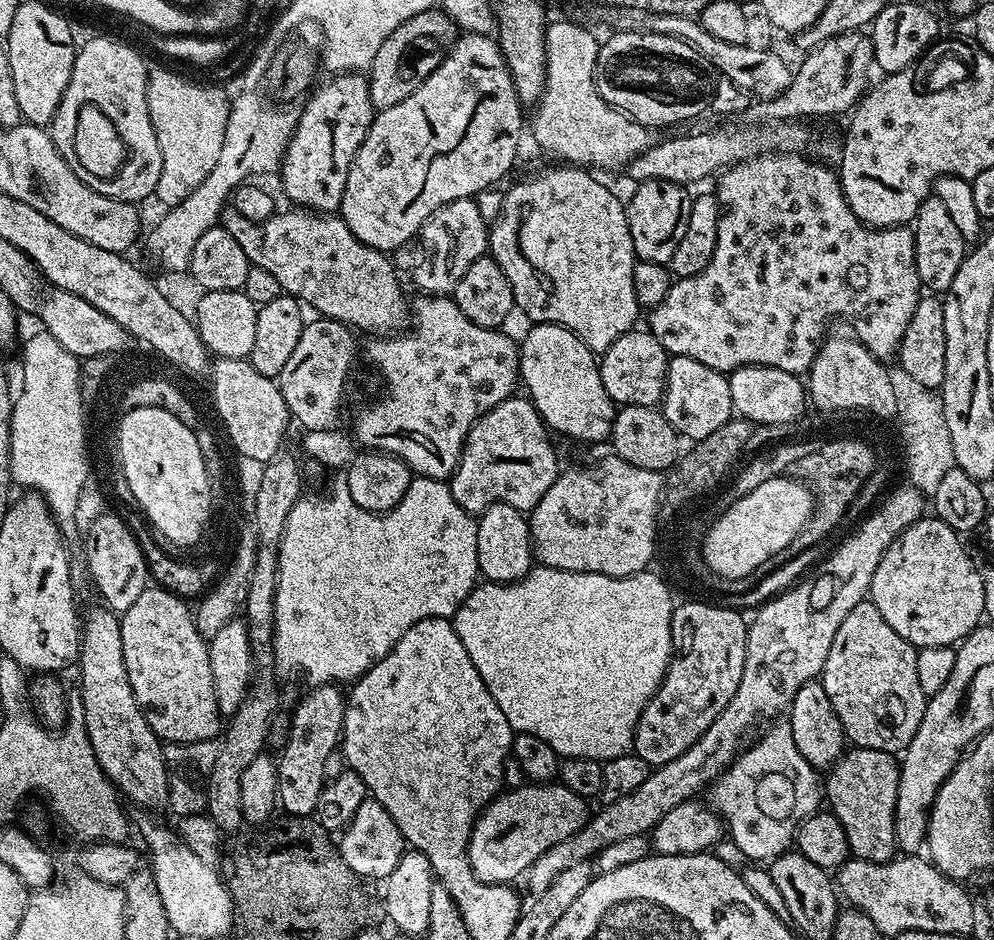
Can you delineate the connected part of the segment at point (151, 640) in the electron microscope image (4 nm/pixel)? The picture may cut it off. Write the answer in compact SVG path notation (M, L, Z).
M149 586L144 592L137 596L134 606L130 606L130 610L126 610L120 616L120 633L122 634L122 658L126 662L126 678L130 678L130 690L134 690L134 698L140 703L142 714L146 718L146 722L150 722L150 726L154 730L154 734L160 737L161 741L167 742L172 746L183 746L186 744L198 744L208 742L213 739L212 735L216 731L219 733L220 720L222 721L222 713L218 702L216 701L216 690L214 688L214 674L210 674L210 658L208 657L208 645L204 639L198 634L196 629L196 621L190 608L187 608L185 601L181 597L175 596L172 592L159 586Z

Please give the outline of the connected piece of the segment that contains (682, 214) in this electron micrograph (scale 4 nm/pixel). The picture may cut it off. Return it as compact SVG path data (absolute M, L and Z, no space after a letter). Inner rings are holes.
M643 180L637 186L632 198L625 205L627 225L630 226L631 241L637 259L671 263L679 239L683 237L690 218L691 191L685 186L665 180Z

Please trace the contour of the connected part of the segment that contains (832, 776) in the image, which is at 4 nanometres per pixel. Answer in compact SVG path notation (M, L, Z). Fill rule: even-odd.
M849 747L827 773L826 800L842 822L851 855L858 860L887 864L897 855L894 818L901 761L891 752Z

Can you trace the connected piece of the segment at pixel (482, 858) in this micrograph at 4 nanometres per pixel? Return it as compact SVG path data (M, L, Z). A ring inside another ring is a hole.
M531 782L523 785L525 788L516 788L513 792L505 791L496 797L487 808L476 817L476 823L472 826L472 836L468 839L468 857L474 874L482 882L487 884L506 884L516 882L523 877L524 871L550 846L570 838L579 831L589 819L590 811L586 805L585 797L574 794L565 784L549 782L546 784L534 784Z

